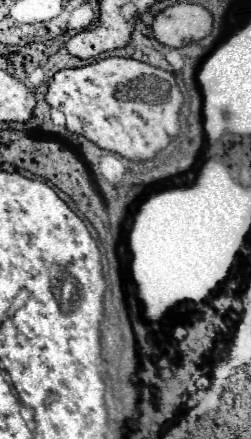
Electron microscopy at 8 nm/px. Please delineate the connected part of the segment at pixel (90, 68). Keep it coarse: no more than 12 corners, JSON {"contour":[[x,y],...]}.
{"contour":[[110,56],[56,72],[66,128],[124,158],[180,130],[170,72]]}

